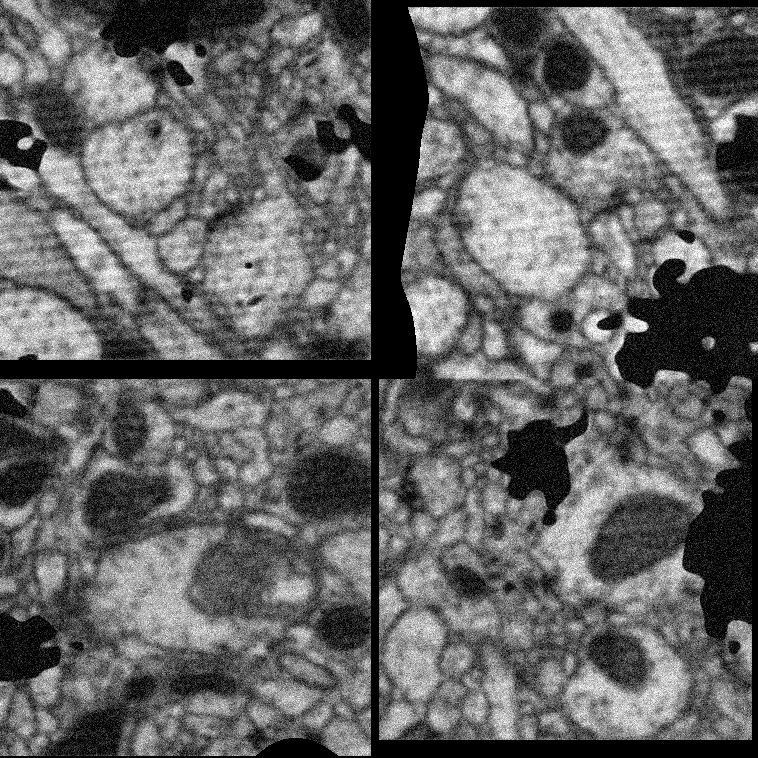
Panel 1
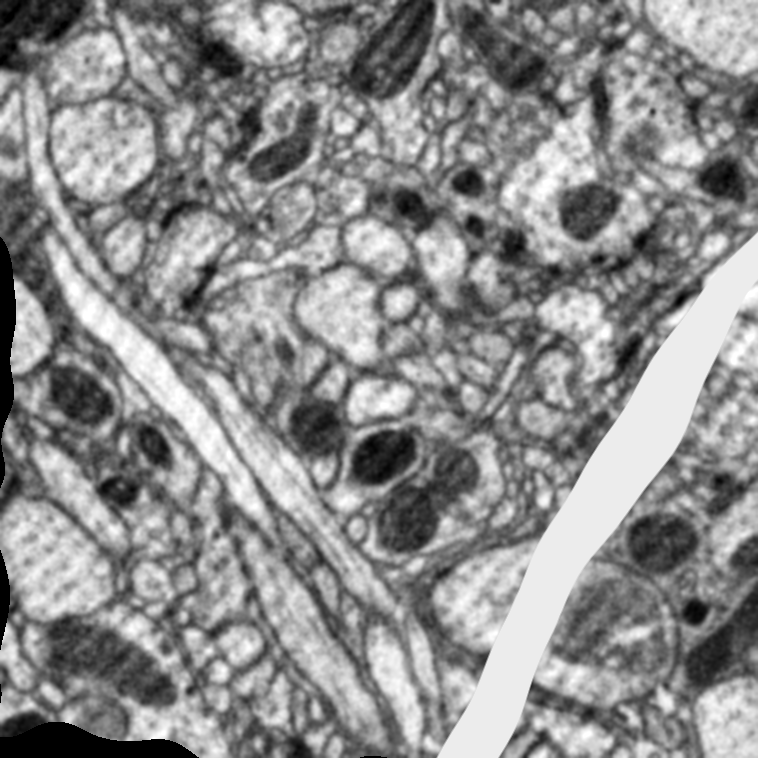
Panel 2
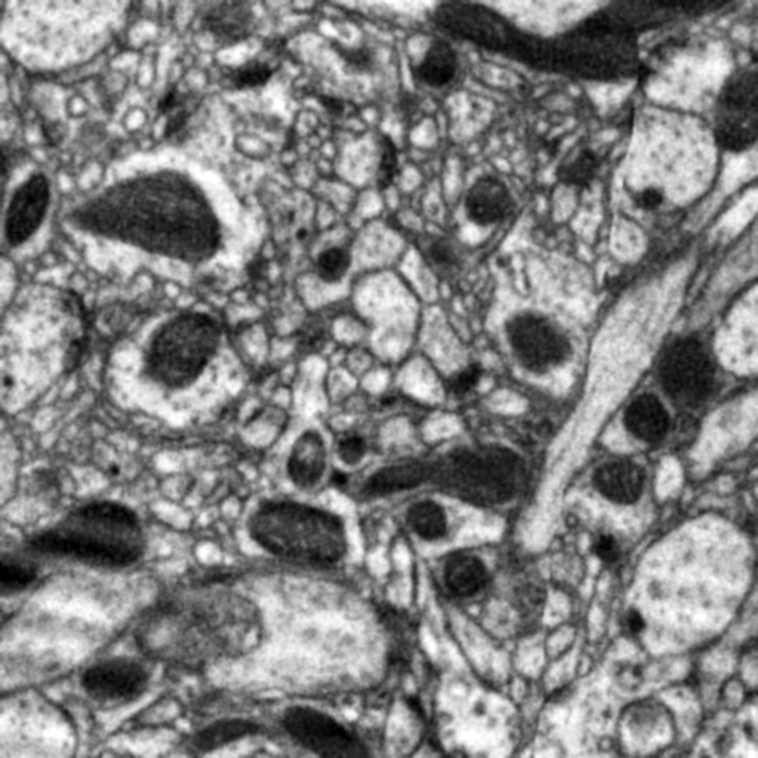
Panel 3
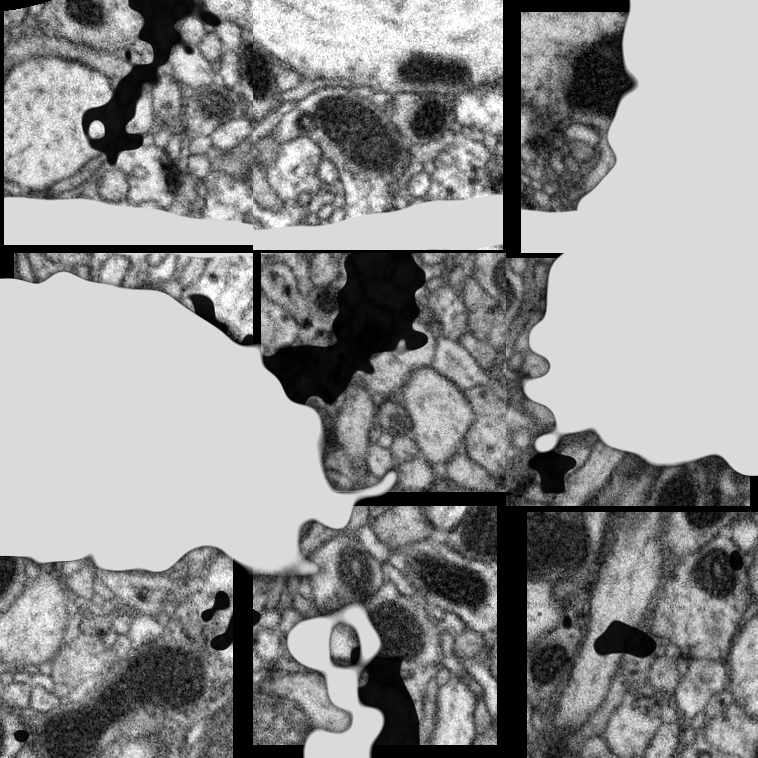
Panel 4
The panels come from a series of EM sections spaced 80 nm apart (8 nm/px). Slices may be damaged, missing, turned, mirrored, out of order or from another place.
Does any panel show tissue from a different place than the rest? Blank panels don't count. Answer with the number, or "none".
none

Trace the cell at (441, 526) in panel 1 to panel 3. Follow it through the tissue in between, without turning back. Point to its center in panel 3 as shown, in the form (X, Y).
(342, 196)

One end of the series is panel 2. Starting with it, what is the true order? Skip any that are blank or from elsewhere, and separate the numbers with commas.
2, 4, 1, 3

